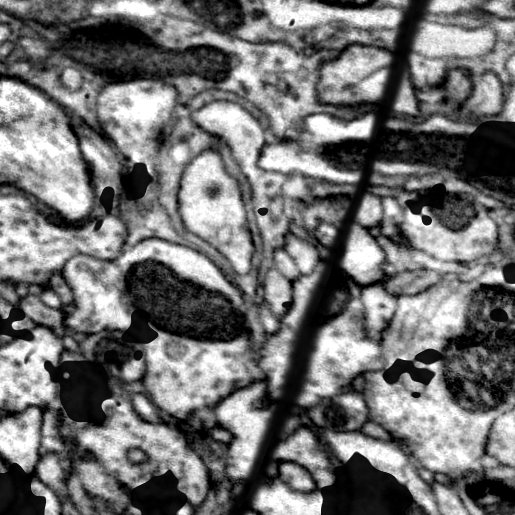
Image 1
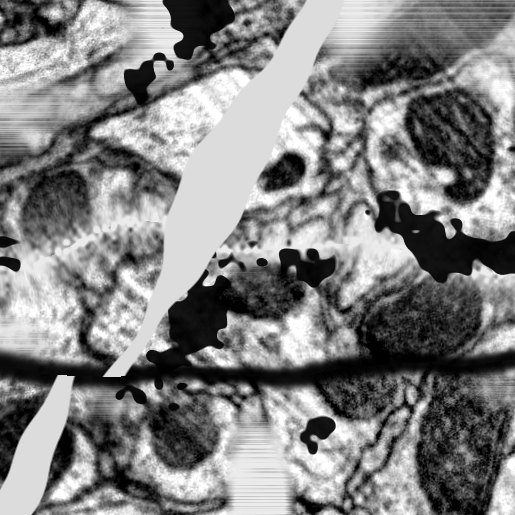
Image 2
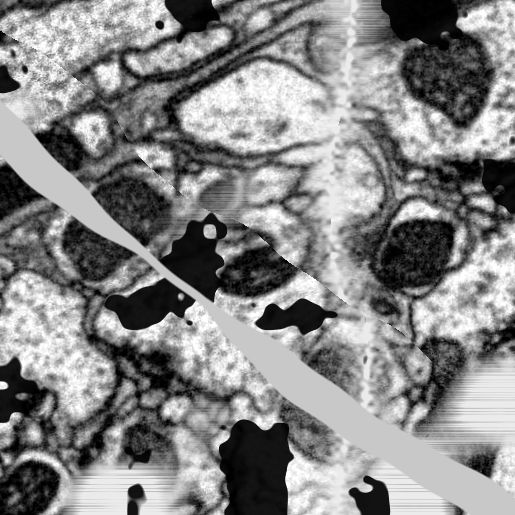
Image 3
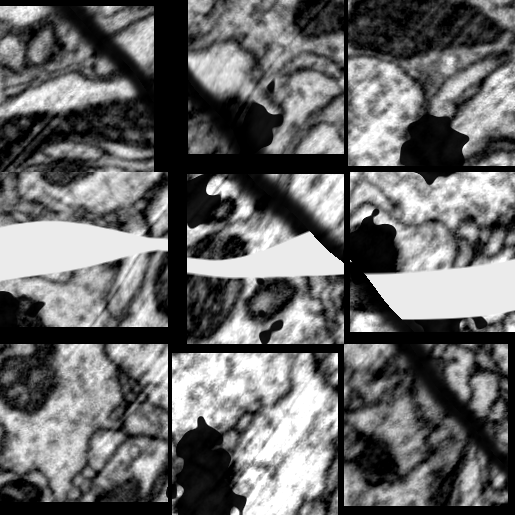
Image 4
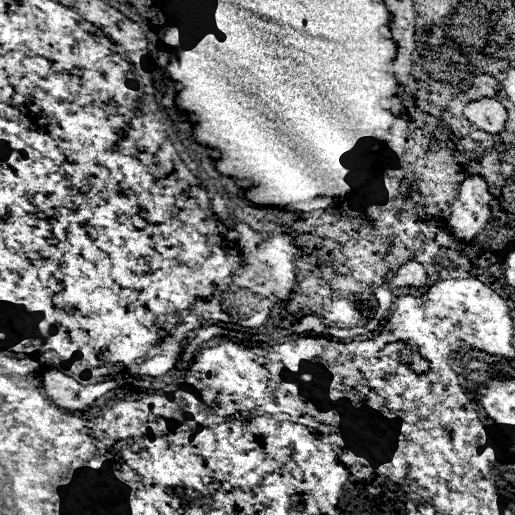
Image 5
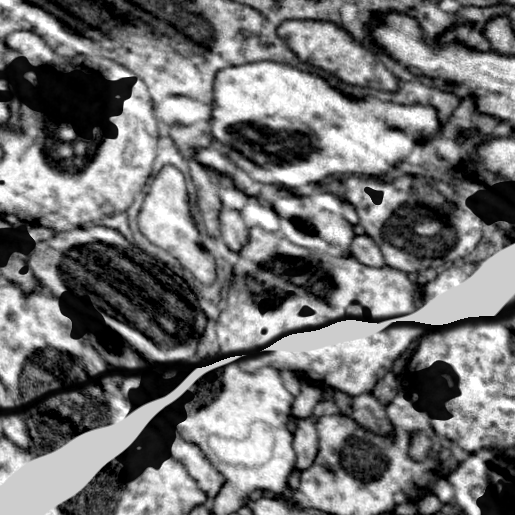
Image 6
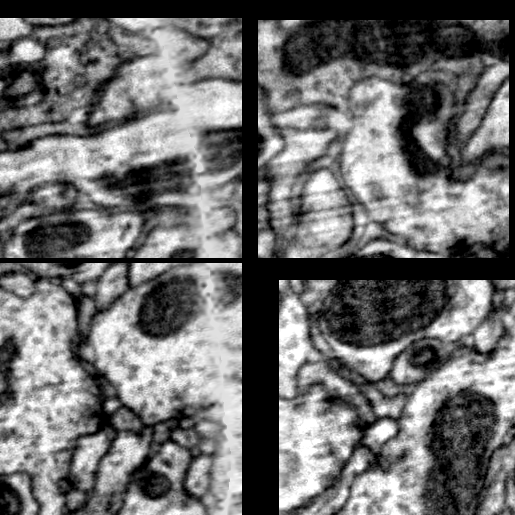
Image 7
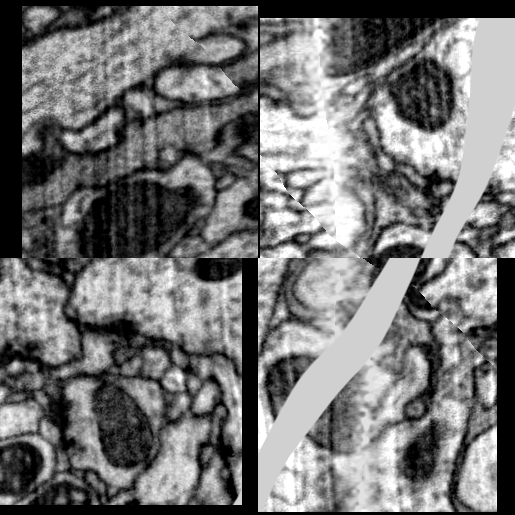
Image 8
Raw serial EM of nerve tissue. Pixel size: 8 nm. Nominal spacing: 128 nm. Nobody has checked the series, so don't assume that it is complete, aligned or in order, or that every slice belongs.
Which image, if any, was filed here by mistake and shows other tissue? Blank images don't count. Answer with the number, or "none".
5

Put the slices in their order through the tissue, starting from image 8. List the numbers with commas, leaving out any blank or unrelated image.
8, 3, 2, 6, 7, 4, 1

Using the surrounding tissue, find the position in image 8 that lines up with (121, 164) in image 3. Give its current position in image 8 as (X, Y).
(119, 175)

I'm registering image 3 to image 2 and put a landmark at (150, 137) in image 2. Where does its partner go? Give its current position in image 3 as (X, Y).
(180, 129)

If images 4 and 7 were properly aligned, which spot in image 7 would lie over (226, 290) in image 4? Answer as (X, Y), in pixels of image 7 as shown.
(177, 314)

